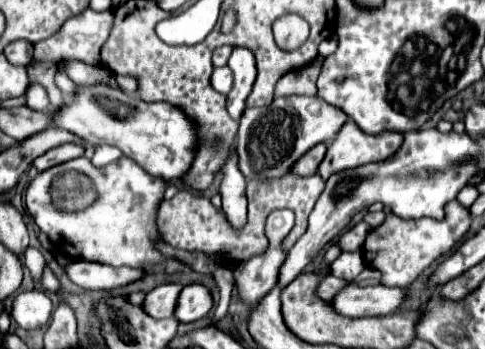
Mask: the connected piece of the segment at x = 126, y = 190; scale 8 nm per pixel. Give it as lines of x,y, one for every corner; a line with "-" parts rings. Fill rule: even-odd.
123,156
103,168
95,168
89,164
87,158
75,158
71,162
65,162
57,166
59,174
73,170
91,180
91,186
95,190
93,204
81,208
81,210
67,210
65,206
55,204
53,196
53,182
51,170
45,170
37,174
25,194
27,210
33,216
35,224
41,232
45,232
55,248
55,252
71,258
71,260
91,260
101,262
107,266
131,266
131,268
147,268
149,264
165,260
153,246
153,238
147,232
153,232
153,220
157,216
159,204
163,200
163,192
167,184
163,180
157,180
143,172
139,164
135,164
131,158

